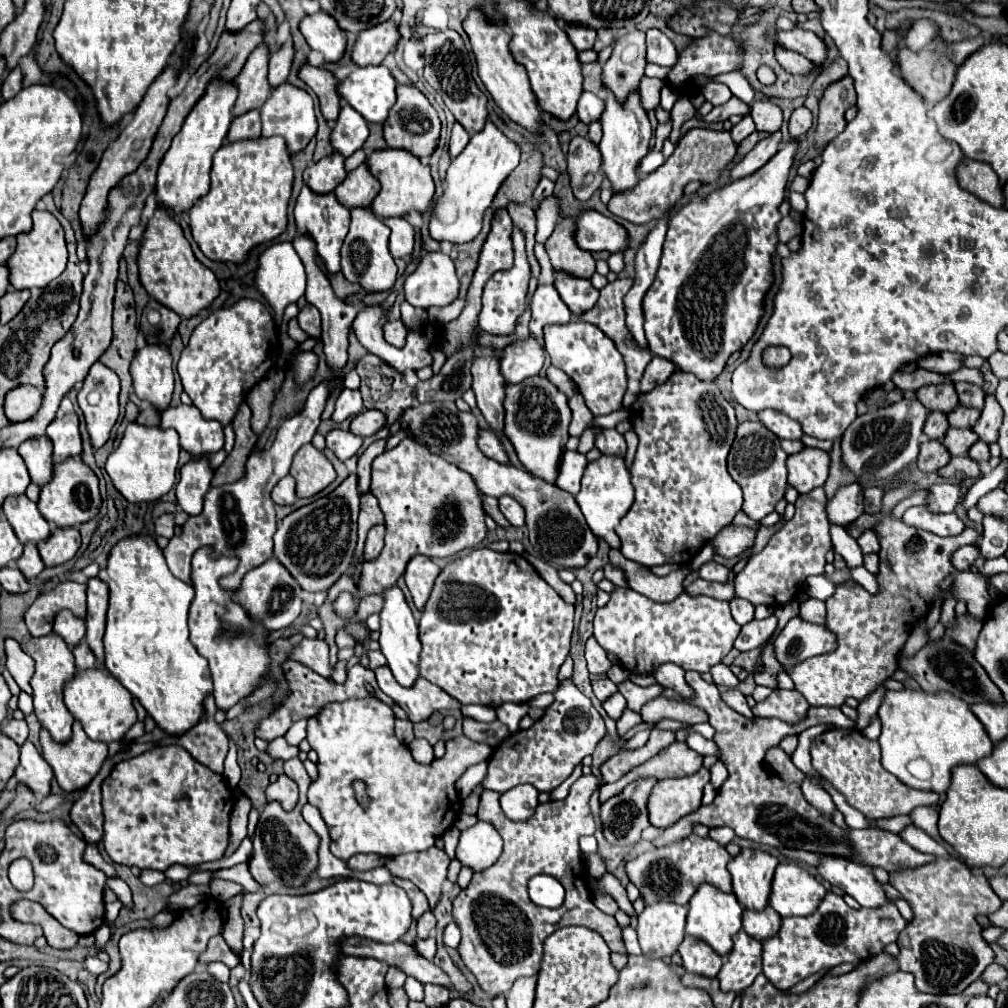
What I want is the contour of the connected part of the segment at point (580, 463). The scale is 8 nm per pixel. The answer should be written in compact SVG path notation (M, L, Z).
M566 450L562 454L562 460L560 460L556 486L570 492L572 496L576 496L578 490L580 490L580 478L582 478L582 472L584 472L586 464L588 464L588 460L586 460L584 454Z

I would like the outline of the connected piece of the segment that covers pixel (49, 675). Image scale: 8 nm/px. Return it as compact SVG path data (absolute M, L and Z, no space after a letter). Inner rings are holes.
M50 632L48 636L42 636L42 638L30 638L28 642L22 644L22 650L26 654L30 654L34 664L36 664L34 676L30 680L30 684L34 688L34 712L36 712L40 724L50 730L50 734L56 742L66 742L72 734L74 716L70 716L68 708L64 706L62 688L64 688L66 680L70 680L70 676L74 676L74 672L76 672L72 650L64 642L64 638L54 634L54 632Z

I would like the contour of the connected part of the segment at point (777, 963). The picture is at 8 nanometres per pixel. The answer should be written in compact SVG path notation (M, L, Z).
M828 892L820 906L810 914L802 918L782 918L782 928L772 936L762 940L762 972L764 976L778 988L778 990L788 990L796 986L800 980L808 978L810 974L826 968L826 966L838 966L844 962L862 962L868 960L884 950L890 942L898 940L898 934L906 928L906 920L900 916L898 908L890 902L886 908L860 908L852 910L844 898Z

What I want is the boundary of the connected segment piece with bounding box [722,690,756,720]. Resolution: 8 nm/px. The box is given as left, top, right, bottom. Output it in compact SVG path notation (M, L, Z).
M726 690L726 692L722 692L722 700L724 700L730 708L734 708L736 712L740 712L744 718L748 718L748 720L754 720L754 718L756 718L754 712L750 710L748 702L746 702L746 696L744 696L742 692L738 692L738 690Z

